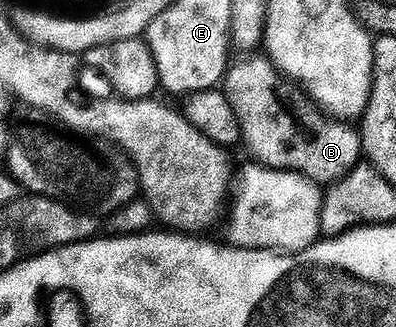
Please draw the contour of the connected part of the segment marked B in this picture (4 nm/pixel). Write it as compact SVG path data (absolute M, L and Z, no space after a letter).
M272 60L241 61L226 72L223 92L228 97L231 107L237 116L240 136L247 148L253 152L252 160L267 169L284 169L287 173L298 173L311 179L316 185L332 187L345 178L356 165L363 161L363 137L348 124L341 123L338 129L333 128L333 121L316 112L309 113L302 119L301 125L285 110L285 85L282 74Z

